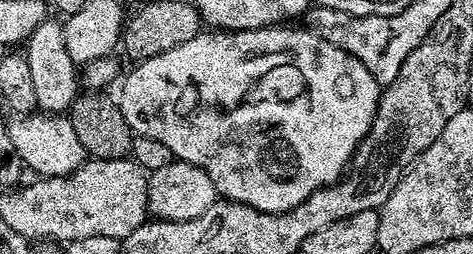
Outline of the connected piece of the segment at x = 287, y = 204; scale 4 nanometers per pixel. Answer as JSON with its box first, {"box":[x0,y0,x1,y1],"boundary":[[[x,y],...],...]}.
{"box":[118,27,382,213],"boundary":[[[292,27],[201,31],[194,39],[190,39],[190,43],[170,47],[170,51],[162,51],[162,55],[154,55],[150,59],[133,64],[124,86],[121,87],[120,93],[118,92],[118,104],[126,123],[132,128],[135,136],[158,139],[158,143],[170,147],[175,160],[202,167],[202,171],[206,171],[206,175],[214,179],[214,187],[223,200],[249,205],[260,213],[285,213],[298,207],[315,189],[334,185],[345,176],[352,152],[359,147],[360,140],[370,131],[380,102],[382,86],[374,79],[374,75],[370,75],[370,71],[366,71],[366,67],[362,67],[358,59],[354,59],[354,55],[342,51],[342,47],[326,43],[326,39],[322,39],[307,27],[288,28]]]}

